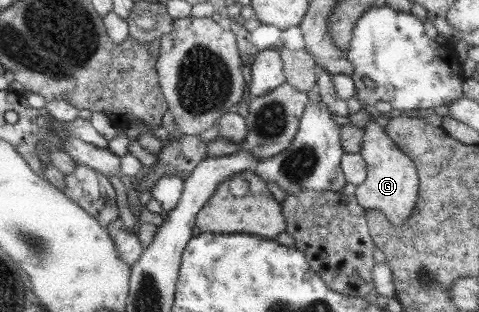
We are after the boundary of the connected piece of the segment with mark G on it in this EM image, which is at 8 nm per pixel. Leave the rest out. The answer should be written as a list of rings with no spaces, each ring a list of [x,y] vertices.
[[[374,119],[364,126],[361,156],[364,158],[367,177],[362,185],[356,186],[355,197],[366,210],[377,209],[387,216],[391,225],[402,226],[408,222],[416,209],[419,196],[419,179],[414,161],[398,148],[398,144],[384,133]]]

